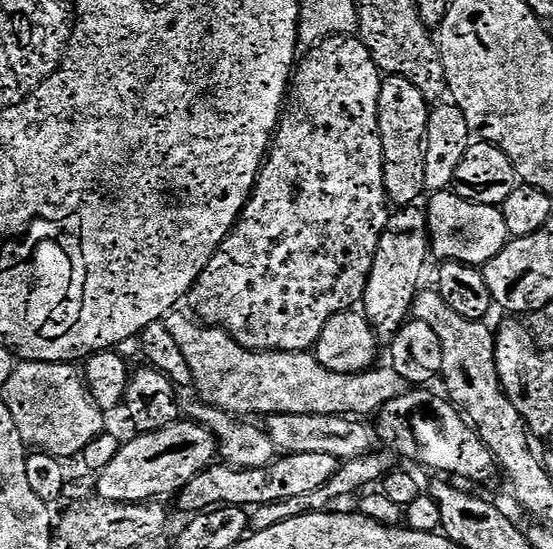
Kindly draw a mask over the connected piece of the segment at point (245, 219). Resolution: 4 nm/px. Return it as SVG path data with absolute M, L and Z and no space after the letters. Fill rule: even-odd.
M356 36L327 37L312 46L307 53L305 58L303 55L299 59L292 75L286 109L280 125L276 127L270 153L258 179L258 189L250 204L244 207L240 221L229 232L227 240L220 245L210 264L192 285L192 292L186 299L187 305L192 305L191 313L201 323L227 330L236 339L238 345L257 352L261 350L311 351L315 347L318 336L322 336L322 328L326 328L326 320L330 320L330 316L338 316L338 312L359 307L363 303L366 284L370 280L370 268L374 268L374 252L378 252L378 240L382 240L382 232L388 227L390 203L384 187L382 136L378 128L378 96L382 71L374 64L374 56L370 56L366 44Z

